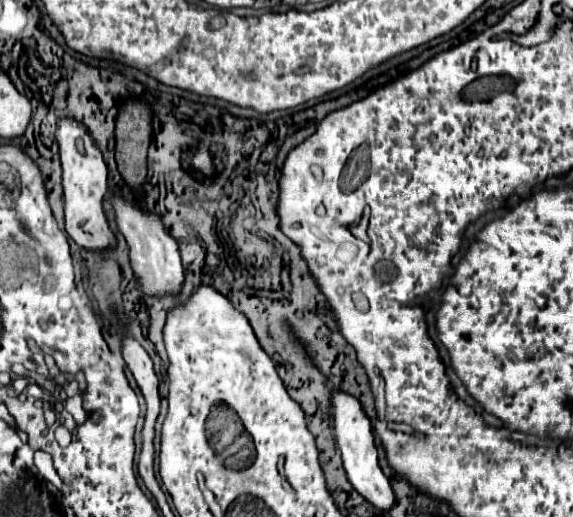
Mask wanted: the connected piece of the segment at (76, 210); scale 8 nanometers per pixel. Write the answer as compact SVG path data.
M64 117L56 125L56 141L60 145L60 159L64 169L64 213L66 213L66 233L82 247L94 251L106 251L116 245L116 239L108 227L106 215L102 211L102 199L108 191L108 167L92 139L88 127L76 119Z

